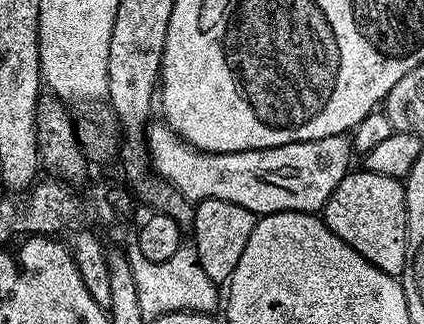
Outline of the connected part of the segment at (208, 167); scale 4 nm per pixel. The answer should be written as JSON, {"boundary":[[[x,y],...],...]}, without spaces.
{"boundary":[[[166,124],[158,125],[148,125],[145,131],[149,165],[154,173],[165,179],[173,188],[177,188],[177,192],[181,192],[181,196],[185,196],[185,200],[192,204],[212,198],[237,204],[256,216],[276,214],[282,210],[299,210],[302,214],[315,214],[322,211],[329,196],[333,196],[337,184],[341,184],[341,180],[352,169],[353,147],[347,134],[325,136],[321,140],[294,142],[264,150],[210,154],[204,150],[196,150],[183,139],[175,137]]]}

